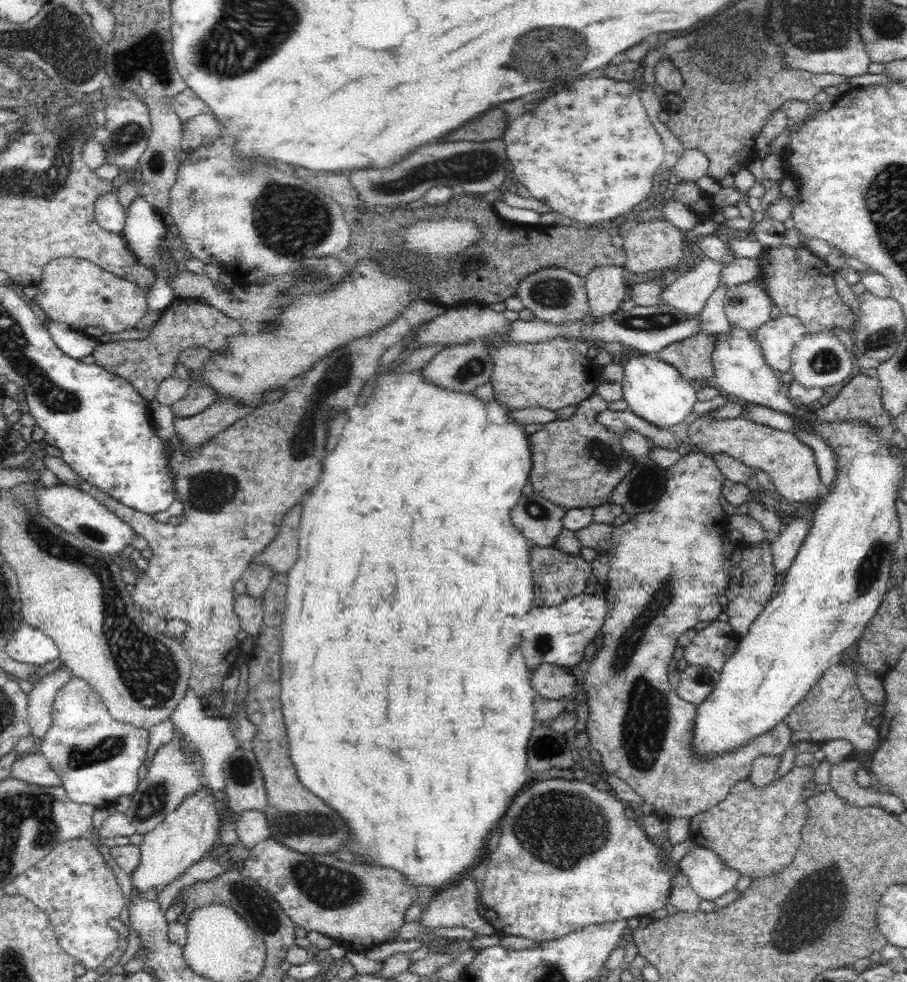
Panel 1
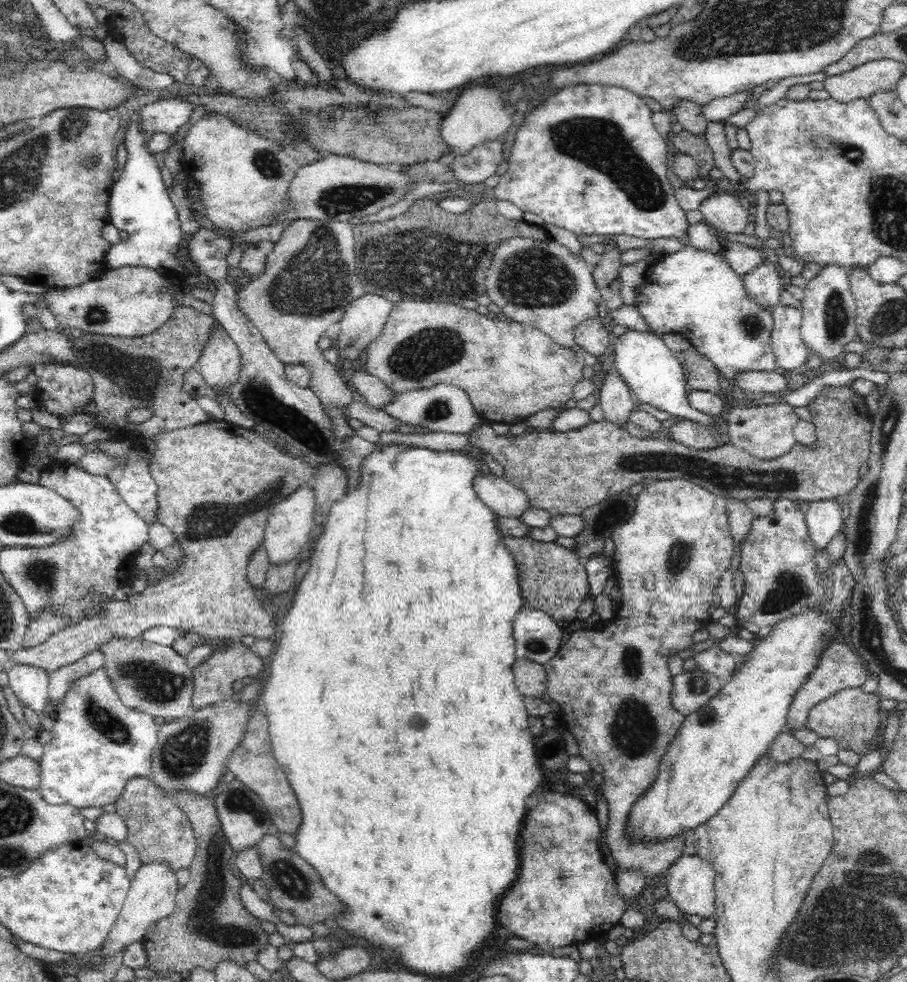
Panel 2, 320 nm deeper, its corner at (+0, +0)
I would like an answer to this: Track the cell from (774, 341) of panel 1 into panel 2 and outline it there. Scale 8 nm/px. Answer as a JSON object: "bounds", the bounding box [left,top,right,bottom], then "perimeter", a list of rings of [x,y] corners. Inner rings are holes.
{"bounds":[771,305,810,370],"perimeter":[[[773,305],[774,326],[771,334],[771,347],[776,366],[786,370],[802,370],[810,356],[810,349],[801,337],[802,313],[790,305]]]}

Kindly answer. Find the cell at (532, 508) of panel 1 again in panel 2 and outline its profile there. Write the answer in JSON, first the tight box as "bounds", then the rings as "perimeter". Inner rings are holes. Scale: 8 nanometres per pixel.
{"bounds":[473,472,529,518],"perimeter":[[[491,472],[478,475],[473,480],[473,489],[482,503],[493,509],[496,516],[518,518],[529,506],[524,491]]]}

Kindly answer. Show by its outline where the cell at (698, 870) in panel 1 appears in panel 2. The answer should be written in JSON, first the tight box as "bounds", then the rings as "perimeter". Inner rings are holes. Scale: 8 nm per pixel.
{"bounds":[667,854,715,919],"perimeter":[[[697,854],[682,855],[667,870],[667,889],[682,915],[712,919],[715,912],[715,869]]]}

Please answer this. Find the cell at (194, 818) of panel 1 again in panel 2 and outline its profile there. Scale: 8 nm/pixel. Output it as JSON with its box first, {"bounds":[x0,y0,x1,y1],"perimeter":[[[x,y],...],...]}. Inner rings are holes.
{"bounds":[98,861,179,964],"perimeter":[[[166,861],[151,862],[138,869],[132,878],[127,898],[112,931],[106,935],[104,943],[98,948],[100,949],[100,957],[103,959],[102,964],[106,962],[106,957],[114,957],[117,953],[121,953],[123,956],[125,950],[130,948],[132,944],[142,942],[150,926],[174,912],[175,900],[179,892],[174,874],[172,866]]]}

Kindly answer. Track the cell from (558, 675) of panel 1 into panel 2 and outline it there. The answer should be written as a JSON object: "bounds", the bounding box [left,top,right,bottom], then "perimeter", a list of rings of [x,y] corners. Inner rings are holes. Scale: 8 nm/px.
{"bounds":[512,659,547,698],"perimeter":[[[516,659],[512,669],[515,686],[524,698],[541,697],[546,693],[547,676],[543,665],[528,659]]]}

